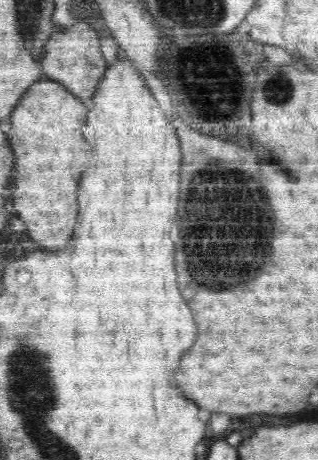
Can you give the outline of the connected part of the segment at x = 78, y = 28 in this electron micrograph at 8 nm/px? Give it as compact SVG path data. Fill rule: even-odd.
M73 21L71 27L63 29L61 33L53 35L47 41L47 53L43 57L43 71L47 77L59 81L65 85L75 97L79 99L91 99L95 93L95 87L99 79L103 77L107 63L103 59L103 52L99 48L100 36L87 21Z

